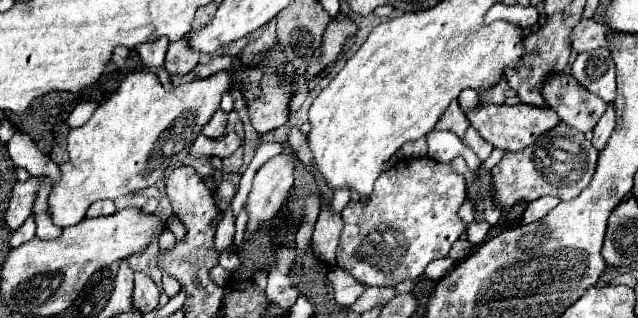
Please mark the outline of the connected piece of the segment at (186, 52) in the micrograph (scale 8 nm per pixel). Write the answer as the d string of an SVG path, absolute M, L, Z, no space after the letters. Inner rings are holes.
M185 37L181 41L169 43L165 69L169 75L187 75L199 65L199 53L193 53L193 49L185 49Z

